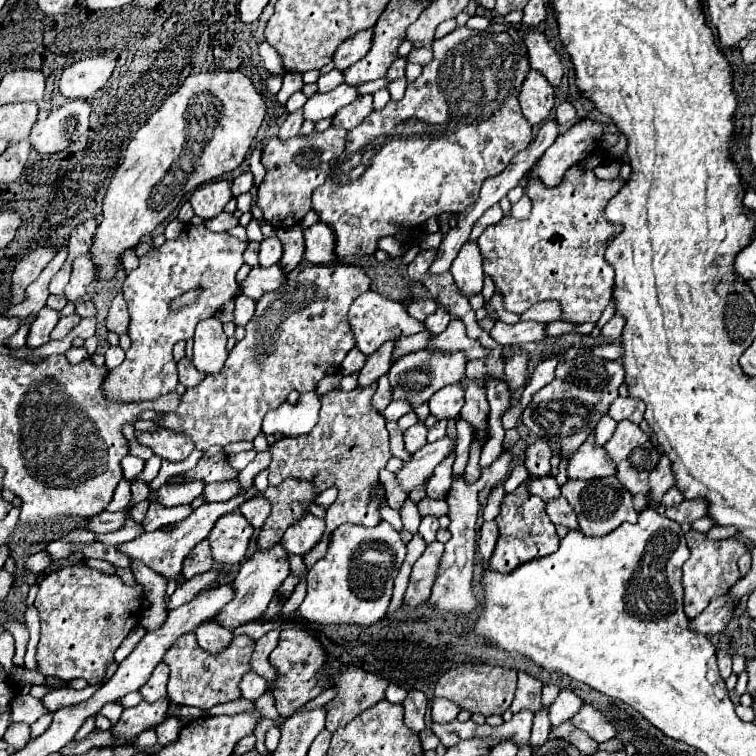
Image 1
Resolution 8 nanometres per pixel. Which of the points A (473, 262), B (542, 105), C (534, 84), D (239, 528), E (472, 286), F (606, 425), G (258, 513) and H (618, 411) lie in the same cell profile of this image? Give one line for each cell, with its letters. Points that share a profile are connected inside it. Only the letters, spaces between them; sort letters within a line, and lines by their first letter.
A E
B C
D
F
G
H

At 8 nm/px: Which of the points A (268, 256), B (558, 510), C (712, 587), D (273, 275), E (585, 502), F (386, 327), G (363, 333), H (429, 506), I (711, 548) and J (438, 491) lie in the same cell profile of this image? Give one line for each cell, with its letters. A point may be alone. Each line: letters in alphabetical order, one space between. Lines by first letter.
A
B
C I
D
E
F G
H
J

